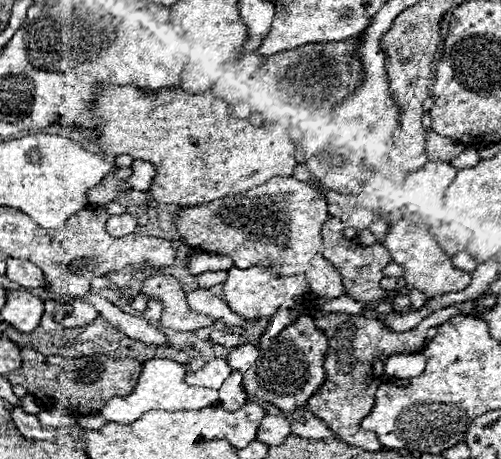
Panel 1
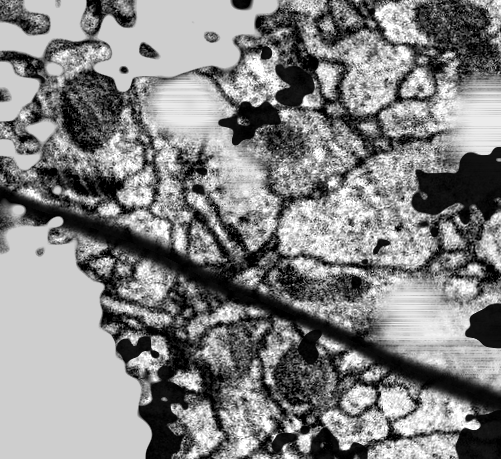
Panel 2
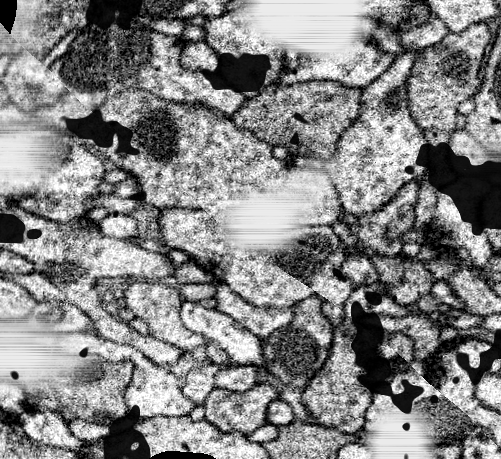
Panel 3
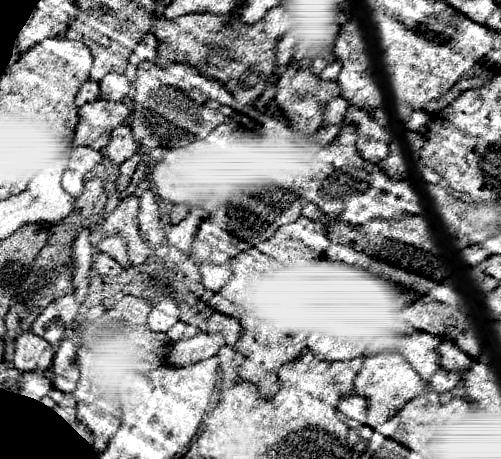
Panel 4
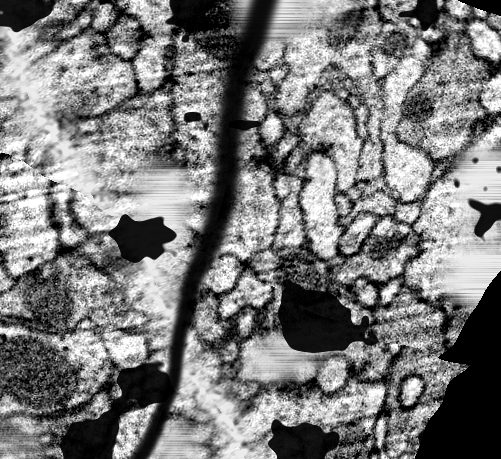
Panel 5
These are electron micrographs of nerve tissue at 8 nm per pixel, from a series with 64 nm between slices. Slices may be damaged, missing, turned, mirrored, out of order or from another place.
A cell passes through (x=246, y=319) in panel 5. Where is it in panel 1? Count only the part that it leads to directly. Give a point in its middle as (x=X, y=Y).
(x=324, y=281)

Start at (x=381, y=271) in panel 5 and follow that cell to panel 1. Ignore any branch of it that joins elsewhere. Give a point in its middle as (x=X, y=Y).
(x=239, y=429)

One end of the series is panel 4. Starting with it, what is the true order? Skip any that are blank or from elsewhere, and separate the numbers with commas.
4, 1, 2, 3, 5

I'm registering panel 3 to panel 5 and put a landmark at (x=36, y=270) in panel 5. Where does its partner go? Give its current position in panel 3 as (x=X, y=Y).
(x=434, y=45)

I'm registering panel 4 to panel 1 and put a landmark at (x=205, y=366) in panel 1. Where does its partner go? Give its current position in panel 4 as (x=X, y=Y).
(x=89, y=174)

